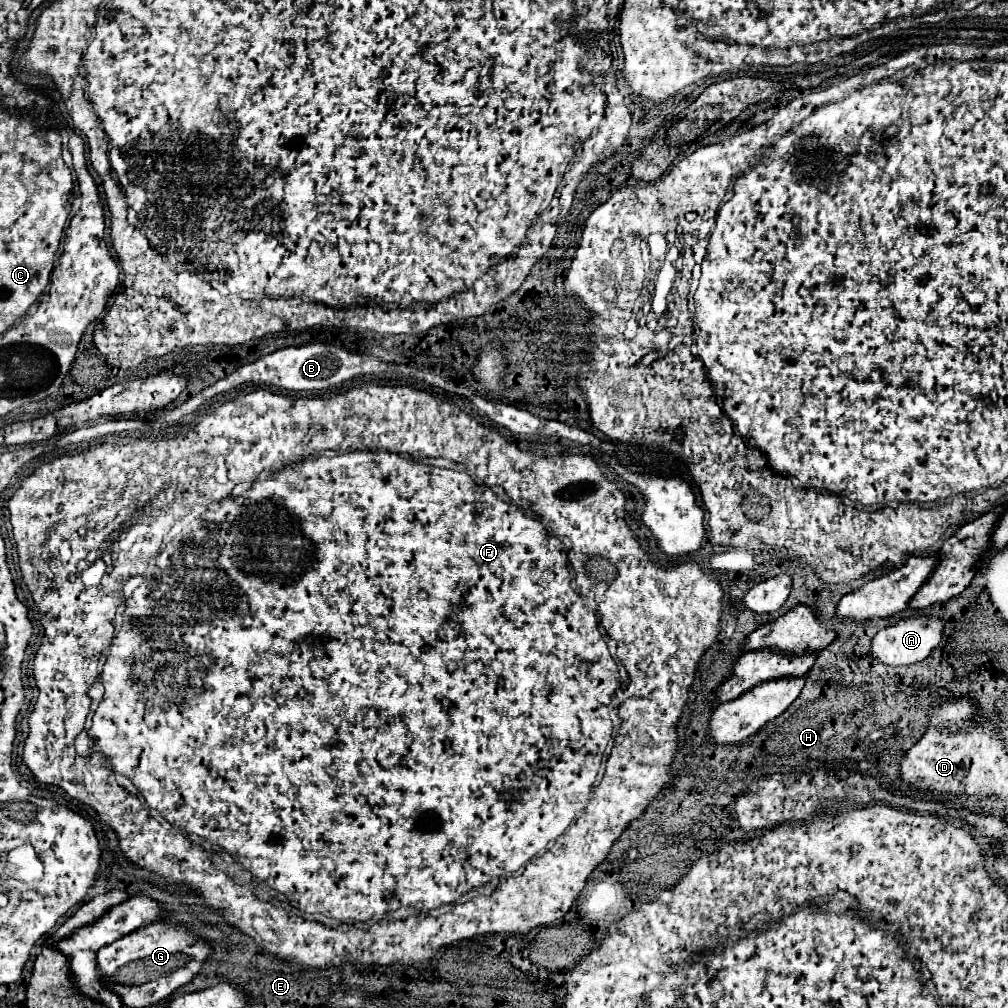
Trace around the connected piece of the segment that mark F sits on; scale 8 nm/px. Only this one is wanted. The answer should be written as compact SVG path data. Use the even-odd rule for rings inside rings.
M434 378L434 388L432 388L432 384L430 384L430 392L428 392L428 390L418 390L418 388L410 388L410 386L394 386L394 388L392 388L392 386L376 386L376 384L366 384L366 386L360 386L360 388L354 388L354 390L350 390L350 392L346 392L346 394L340 394L340 396L332 396L332 398L290 398L290 396L284 396L284 394L274 394L274 392L270 392L270 390L254 390L254 392L250 392L250 394L246 394L246 396L238 396L238 398L230 398L230 402L220 402L220 404L216 404L216 406L210 406L210 404L208 404L208 402L204 402L204 404L200 404L200 406L198 406L198 408L196 408L196 410L194 410L194 412L188 412L188 402L186 402L186 404L180 404L180 406L178 406L178 426L170 426L170 428L166 428L166 430L146 430L146 432L144 432L144 434L140 434L140 436L138 436L138 438L134 438L134 442L128 442L128 444L108 444L108 442L106 442L106 444L102 444L102 446L96 446L96 448L92 448L92 450L88 450L88 452L82 452L82 454L74 454L74 456L68 456L68 454L64 454L64 456L60 456L60 458L56 458L56 460L52 460L52 462L48 462L48 464L44 464L44 466L40 466L40 468L38 468L38 470L36 470L36 472L34 472L34 474L32 474L32 476L28 476L28 478L26 478L26 482L24 482L24 484L22 484L22 486L20 486L20 488L18 488L18 490L16 490L16 492L14 492L14 496L12 496L12 498L10 498L10 502L8 502L8 510L10 510L10 522L12 522L12 532L14 532L14 540L16 540L16 546L18 546L18 562L20 562L20 572L22 572L22 580L24 580L24 582L26 582L26 586L28 586L28 590L30 590L30 594L32 594L32 598L34 598L34 602L36 602L36 606L38 606L38 612L40 612L40 622L42 622L42 626L44 626L44 638L42 638L42 644L40 644L40 648L38 648L38 652L36 652L36 658L34 658L34 678L36 678L36 686L38 686L38 692L40 692L40 694L38 694L38 698L36 698L36 704L34 704L34 712L32 712L32 714L30 714L30 718L28 718L28 726L30 726L30 734L28 734L28 738L26 738L26 742L24 742L24 754L22 754L22 758L24 758L24 764L26 764L26 766L28 766L28 768L30 768L30 770L32 770L32 774L34 774L34 776L36 776L36 780L38 780L38 782L44 782L44 784L54 784L54 786L60 786L60 788L64 788L64 790L66 790L66 792L68 792L68 794L70 794L70 796L72 796L72 798L78 798L78 800L80 800L80 802L84 802L84 804L90 804L90 806L92 806L92 808L94 808L94 810L96 810L96 812L98 812L98 814L100 814L100 818L102 818L102 820L104 820L104 822L106 822L106 824L110 824L110 826L112 826L112 828L114 828L114 830L116 830L116 834L118 834L118 838L120 838L120 848L122 848L122 852L124 852L124 854L126 854L126 858L128 858L128 860L132 860L132 862L134 862L134 864L136 864L136 866L140 866L140 868L148 868L148 870L154 870L154 872L160 872L160 874L162 874L162 876L164 876L164 878L166 878L166 882L168 882L168 884L180 884L180 882L182 882L182 884L188 884L188 886L192 886L192 888L194 888L194 890L196 890L196 892L200 892L200 894L202 894L202 896L204 896L204 900L206 900L206 906L214 906L214 908L220 908L220 910L222 910L222 912L224 912L224 916L226 916L226 920L228 920L228 922L230 922L230 924L232 924L232 926L236 926L236 928L238 928L238 930L242 930L242 932L244 932L244 934L248 934L248 936L252 936L252 938L254 938L254 940L256 940L256 942L258 942L258 946L262 946L262 948L266 948L266 950L270 950L270 952L272 952L272 954L278 954L278 956L280 956L280 958L286 958L286 960L294 960L294 962L296 962L296 964L298 964L298 966L300 966L300 968L308 968L308 969L315 969L315 968L321 968L321 967L322 967L322 968L326 968L326 967L327 967L327 966L328 966L328 965L329 965L329 963L335 963L335 965L340 965L340 964L339 964L339 963L341 963L341 957L342 957L342 955L343 955L343 957L342 957L342 958L352 958L352 960L354 960L354 962L355 962L355 964L359 964L359 965L360 965L360 966L375 966L375 965L379 965L379 966L380 966L380 964L392 964L392 962L402 962L402 964L414 964L414 962L418 962L418 960L426 960L426 958L430 958L430 956L432 956L432 954L434 954L434 952L436 952L436 950L438 950L438 948L440 948L440 946L446 946L446 944L456 944L456 942L458 942L458 940L466 940L466 938L474 938L474 936L480 936L480 934L492 934L492 932L494 932L494 934L526 934L526 932L528 932L528 930L530 930L530 928L534 928L534 926L540 926L540 924L552 924L552 922L556 922L556 920L560 920L560 918L564 918L564 916L566 916L566 914L567 914L567 913L568 913L568 910L570 910L570 906L572 906L572 904L574 904L574 900L576 900L576 898L578 898L578 894L580 894L580 890L582 890L582 888L584 888L584 882L586 882L586 880L588 880L588 878L590 878L590 874L592 874L592 870L594 870L594 868L596 868L596 866L598 866L598 864L600 864L600 862L602 862L602 860L604 860L604 858L606 858L606 854L608 854L608 852L610 852L610 846L612 846L612 844L614 844L614 842L616 842L616 840L618 840L618 836L620 836L620 834L622 834L622 830L624 830L624 828L626 828L626 826L628 826L628 822L630 822L630 820L632 820L632 818L636 818L636 816L640 816L640 814L642 814L642 812L644 812L644 808L646 808L646 806L648 806L648 802L650 802L650 800L652 800L652 798L654 798L654 796L656 796L656 794L658 794L658 792L660 792L660 790L662 790L662 786L664 786L664 784L666 784L666 782L668 782L668 776L670 776L670 772L672 772L672 770L670 770L670 764L672 764L672 756L674 756L674 752L676 752L676 730L674 730L674 726L676 726L676 722L678 722L678 718L680 718L680 714L682 714L682 708L684 708L684 702L686 702L686 700L688 700L688 690L690 690L690 686L692 686L692 680L694 680L694 670L696 670L696 662L698 662L698 658L700 658L700 656L702 656L702 652L704 652L704 650L706 650L706 648L710 648L710 646L712 646L712 644L714 644L714 642L716 642L716 636L718 636L718 622L720 622L720 612L722 612L722 608L720 608L720 602L722 602L722 588L720 588L720 584L718 584L718 580L714 580L714 578L712 578L712 576L708 576L708 574L704 574L704 572L702 572L702 568L700 568L700 566L698 566L698 564L696 564L696 562L692 562L692 560L688 560L688 562L684 562L684 564L674 564L674 560L668 560L668 558L666 558L666 556L664 556L664 554L662 554L662 552L660 552L660 550L658 550L658 548L656 548L656 542L654 542L654 540L656 540L656 538L654 538L654 536L652 536L652 534L648 534L648 528L644 528L644 526L642 526L642 524L640 524L640 504L644 504L644 496L640 496L640 490L642 490L642 484L644 484L644 480L646 480L646 476L654 476L654 474L638 474L638 472L636 472L636 470L634 470L634 462L632 462L632 458L630 458L630 456L628 456L628 454L616 454L616 444L614 444L614 442L612 442L612 440L608 440L608 438L606 438L606 436L604 436L604 434L602 434L602 432L600 432L600 430L596 430L596 428L594 428L594 424L592 424L592 420L590 420L590 416L584 416L584 436L582 436L582 444L584 444L584 446L580 446L580 450L578 450L578 444L570 444L570 442L566 442L566 446L564 446L564 442L562 442L562 444L560 444L560 440L556 440L556 438L544 438L544 436L516 436L516 434L514 434L514 432L506 432L506 428L504 428L504 426L500 426L500 424L496 424L496 422L494 422L494 420L490 420L490 416L488 416L488 414L484 414L484 412L482 412L482 410L480 410L480 408L478 408L478 406L476 406L476 404L466 404L466 402L468 402L468 398L470 398L470 386L466 386L466 388L464 388L464 384L456 384L456 398L452 398L452 400L448 400L448 398L446 398L446 396L444 396L444 390L446 390L446 388L442 388L442 384L440 384L440 382L438 382L438 380L436 380L436 378ZM558 448L576 448L576 450L572 450L572 452L562 452L562 454L560 454L560 452L558 452ZM324 450L336 450L336 452L348 452L348 454L338 454L338 456L332 456L332 458L326 458L326 456L314 456L314 458L306 458L306 460L304 460L304 457L307 457L307 456L309 456L309 455L311 455L311 454L316 454L316 452L324 452ZM352 450L386 450L386 452L352 452ZM390 452L396 452L396 454L410 454L410 456L412 456L412 458L438 458L438 456L442 456L442 458L448 458L448 460L454 460L454 462L458 462L458 464L464 464L464 466L466 466L466 472L468 472L468 474L470 474L470 476L468 476L468 474L462 474L462 472L456 472L456 470L450 470L450 468L438 468L438 466L430 466L430 464L424 464L424 462L418 462L418 460L404 460L404 458L400 458L400 456L396 456L396 454L390 454ZM492 486L500 486L500 488L504 488L504 492L506 492L506 496L508 496L508 498L510 498L510 500L512 500L512 502L520 502L520 500L524 500L524 502L530 502L530 508L532 508L532 510L534 510L534 516L536 516L536 518L540 518L540 522L542 522L542 524L544 524L544 526L542 526L542 524L540 524L540 522L538 522L538 520L536 520L536 518L534 518L534 516L532 516L532 512L528 512L528 510L524 510L524 508L520 508L520 506L516 506L516 504L512 504L512 502L504 502L504 500L502 500L502 498L498 498L498 496L496 496L496 494L494 494L494 492L492 492ZM548 532L552 532L552 534L556 534L556 536L564 536L564 538L568 538L568 540L570 540L570 542L572 542L572 548L570 548L570 552L568 552L568 562L566 562L566 556L562 556L562 550L564 550L564 546L562 546L562 542L560 542L560 540L558 540L558 538L556 538L556 536L552 536L552 534L548 534ZM104 546L106 546L106 548L110 548L110 550L112 550L112 552L104 552L104 562L116 562L116 570L114 570L114 571L110 571L110 572L107 572L107 574L104 574L104 575L103 575L103 576L102 576L102 577L101 577L101 578L99 578L99 577L98 577L98 578L97 578L97 579L96 579L96 577L95 577L95 574L94 574L94 575L93 575L93 574L85 574L85 571L86 571L86 570L87 570L87 569L88 569L88 567L89 567L89 566L90 566L90 565L91 565L91 564L93 564L93 563L94 563L94 561L95 561L95 559L96 559L96 558L97 558L97 556L98 556L98 554L99 554L99 550L100 550L100 548L104 548ZM568 566L570 566L570 568L572 568L572 570L574 570L574 580L576 580L576 586L578 586L578 592L580 592L580 594L582 594L582 596L580 596L580 594L578 594L578 592L576 592L576 590L574 590L574 588L572 588L572 584L570 584L570 582L572 582L572 576L570 576L570 568L568 568ZM136 576L142 576L142 586L138 586L138 588L136 588L136 590L132 590L132 596L128 596L128 598L122 598L122 590L123 590L123 586L124 586L124 584L128 584L128 580L132 580L132 578L136 578ZM584 590L592 590L592 596L594 596L594 602L596 602L596 610L598 610L598 614L600 614L600 624L602 624L602 628L604 628L604 630L606 630L606 634L608 634L608 638L612 638L612 640L616 640L616 644L618 644L618 650L616 650L616 656L618 656L618 660L620 660L620 662L622 662L622 664L624 664L624 668L626 668L626 672L628 672L628 684L624 684L624 686L622 686L622 688L620 688L620 690L618 690L618 686L620 686L620 682L622 682L622 680L620 680L620 674L618 674L618 666L616 666L616 662L614 662L614 658L612 658L612 656L610 656L610 652L608 652L608 646L606 646L606 642L604 642L604 638L602 638L602 634L600 634L600 630L598 630L598 620L596 620L596 614L594 614L594 610L592 610L592 608L588 608L588 606L586 606L586 602L584 602ZM120 604L124 604L124 614L122 614L122 616L120 616L120 620L122 620L122 624L120 624L120 626L116 626L116 608L118 608L118 606L120 606ZM108 646L110 646L110 650L108 650L108 654L106 654L106 662L104 662L104 668L102 668L102 676L100 676L100 682L102 682L102 684L104 684L104 688L106 688L106 692L104 692L104 698L102 698L102 702L100 702L100 704L98 704L98 710L96 710L96 712L94 712L94 718L92 718L92 726L90 726L90 730L88 730L88 734L90 734L90 740L92 740L92 748L94 748L94 750L100 750L100 752L90 752L90 754L88 754L88 756L84 756L84 758L82 758L82 756L78 756L78 754L76 754L76 750L74 750L74 746L72 746L72 740L74 740L74 738L76 738L76 736L78 736L78 734L80 734L80 732L82 732L82 728L84 728L84 722L86 722L86 716L88 716L88 712L90 712L90 706L92 706L92 700L90 700L90 696L88 696L88 690L90 690L90 686L92 686L92 684L94 684L94 682L96 682L96 680L98 680L98 662L100 662L100 656L102 656L102 654L104 654L104 650L106 650L106 648L108 648ZM610 698L612 698L612 700L614 700L614 702L618 702L618 706L616 706L616 710L618 710L618 714L620 714L620 718L622 718L622 724L620 724L620 730L618 730L618 736L616 736L616 738L614 738L614 748L612 748L612 752L610 752L610 755L609 755L609 756L608 756L608 758L607 758L607 760L608 760L608 762L607 762L607 761L606 761L606 763L605 763L605 765L604 765L604 767L603 767L603 763L602 763L602 764L601 764L601 767L600 767L600 762L603 762L603 761L602 761L602 754L604 754L604 748L606 748L606 744L608 744L608 740L610 740L610 732L612 732L612 722L610 722L610 716L608 716L608 704L610 704ZM110 762L112 762L112 768L114 768L114 770L116 770L116 772L120 772L120 774L124 774L124 776L128 776L128 778L130 778L130 780L132 780L132 782L134 782L134 784L136 784L136 786L138 786L138 788L140 788L140 794L142 794L142 796L144 796L144 798L142 798L142 796L130 796L130 794L128 794L128 792L126 792L126 790L124 790L124 788L122 788L122 786L120 786L120 784L118 784L118 782L116 782L116 778L114 778L114 770L112 770L112 768L110 768ZM148 806L150 806L150 808L156 808L156 810L160 810L160 814L162 814L162 816L164 816L164 818L166 818L166 820L168 820L168 822L170 822L170 824L174 824L174 826L176 826L176 828L180 828L180 830L182 830L182 832L186 832L186 834L198 834L198 836L202 836L202 838L208 838L208 840L210 840L210 842L216 842L216 844L218 844L218 850L222 850L222 852L228 852L228 854L232 854L232 856L234 856L234 860L236 860L236 862L242 862L242 864L244 864L244 868L246 868L246 870L250 870L250 872L252 872L252 876L254 876L254 878L256 878L256 880L258 880L258 882L266 882L266 884L268 884L268 886L270 886L270 888L274 888L274 890L278 890L278 892L284 892L284 894L286 894L286 896L288 896L288 900L290 900L290 902L292 902L292 904L294 904L294 906L296 906L296 908L300 908L300 910L302 910L302 912L306 912L306 914L310 914L310 912L320 912L320 914L324 914L324 916L330 916L330 918L338 918L338 920L342 920L342 922L356 922L356 920L360 920L360 922L366 922L366 920L370 920L370 918L372 918L372 916L376 916L376 914L384 914L384 912L390 912L390 910L398 910L398 908L400 908L400 906L420 906L420 904L422 904L422 908L426 908L426 910L434 910L434 908L440 908L440 906L442 906L442 904L448 904L448 902L454 902L454 900L456 900L456 898L458 898L458 896L460 896L460 894L462 894L462 892L468 892L468 890L472 890L472 888L476 888L476 886L480 886L480 884L484 884L484 882L486 882L486 880L490 880L490 878L495 878L495 879L498 879L498 886L496 886L496 888L494 888L494 890L492 890L492 894L490 894L490 896L484 896L484 894L480 894L480 896L478 896L478 898L476 898L476 902L474 902L474 900L468 900L468 902L464 902L464 904L456 904L456 906L454 906L454 908L453 908L453 905L444 905L444 906L443 906L443 907L441 907L441 911L440 911L440 912L438 912L438 911L433 911L433 916L430 916L430 914L422 914L422 912L420 912L420 914L414 914L414 916L410 916L410 918L404 918L404 920L392 920L392 918L388 918L388 920L380 920L380 922L376 922L376 924L372 924L372 925L371 925L371 924L370 924L370 922L368 922L368 923L366 923L366 924L364 924L364 925L363 925L363 926L362 926L362 928L363 928L363 929L364 929L364 930L362 930L362 928L360 928L360 924L338 924L338 926L334 926L334 928L332 928L332 927L333 927L333 924L334 924L334 923L336 923L336 922L335 922L335 919L334 919L334 920L333 920L333 919L329 919L329 920L327 920L327 919L326 919L326 918L324 918L324 917L318 917L318 918L316 918L316 921L318 921L318 922L312 922L312 920L302 920L302 918L298 918L298 912L296 912L296 910L294 910L294 908L292 908L292 906L280 906L280 902L276 902L276 898L274 898L274 896L270 896L270 898L268 898L268 900L265 900L265 899L267 899L267 897L266 897L266 896L267 896L267 892L265 892L265 890L264 890L264 894L265 894L265 895L264 895L264 896L262 896L262 895L259 895L259 897L260 897L260 898L258 898L258 896L256 896L256 892L254 892L254 888L260 888L260 886L256 886L256 884L254 884L254 882L256 882L256 880L251 880L251 873L250 873L250 872L248 872L248 871L245 871L245 870L244 870L244 869L243 869L243 867L242 867L242 865L241 865L241 864L239 864L239 863L233 863L233 861L232 861L232 860L231 860L231 858L230 858L230 859L229 859L229 860L228 860L228 859L223 859L223 858L216 858L216 854L220 854L220 852L214 852L214 850L204 850L204 848L202 848L202 846L200 846L200 844L198 844L198 842L192 842L192 840L190 840L190 838L188 838L188 836L186 836L186 834L182 834L182 832L166 832L166 828L164 828L164 826L160 826L160 824L158 824L158 822L156 822L156 820L154 820L154 818L152 818L152 816L150 816L150 808L148 808ZM523 866L525 866L525 868L524 868L524 874L521 874L521 875L519 875L519 876L516 876L516 875L515 875L515 874L516 874L516 872L517 872L517 871L518 871L518 870L519 870L519 869L520 869L520 868L521 868L521 867L523 867Z

